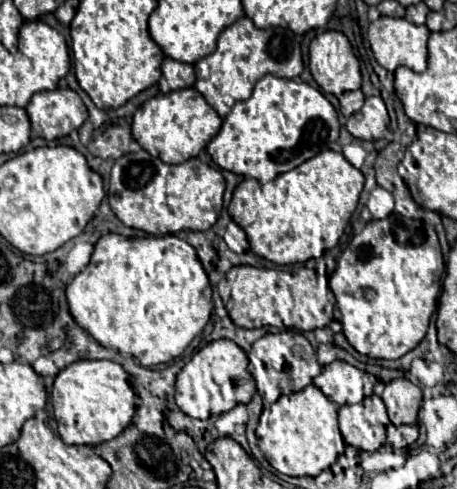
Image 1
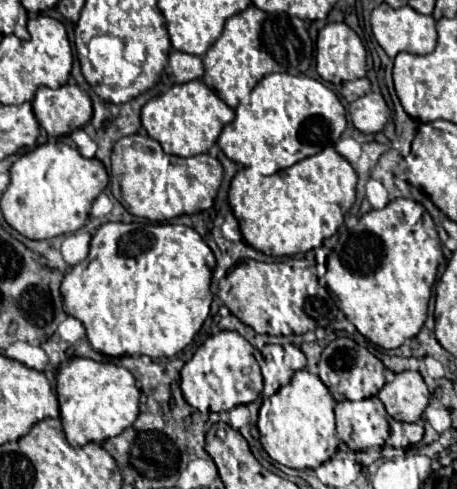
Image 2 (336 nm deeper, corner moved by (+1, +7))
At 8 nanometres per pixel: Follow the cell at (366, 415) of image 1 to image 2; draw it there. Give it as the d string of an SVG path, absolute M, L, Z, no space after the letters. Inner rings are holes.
M377 396L351 402L341 400L335 404L337 436L351 450L367 450L383 446L390 435L388 414Z

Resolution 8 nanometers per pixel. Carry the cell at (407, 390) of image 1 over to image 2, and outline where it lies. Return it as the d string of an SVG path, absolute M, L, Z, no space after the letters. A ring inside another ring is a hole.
M407 370L395 374L395 380L381 388L379 400L395 420L419 422L429 402L429 390L419 372Z

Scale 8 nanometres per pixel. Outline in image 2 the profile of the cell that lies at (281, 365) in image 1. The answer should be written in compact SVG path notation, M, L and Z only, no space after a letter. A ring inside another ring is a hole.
M267 344L254 356L263 376L265 396L273 396L281 386L289 384L291 376L307 364L305 354L293 344Z

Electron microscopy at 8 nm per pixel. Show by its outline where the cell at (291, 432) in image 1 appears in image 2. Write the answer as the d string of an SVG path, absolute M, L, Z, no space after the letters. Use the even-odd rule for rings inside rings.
M307 370L295 372L287 386L279 388L271 398L263 399L257 421L261 446L275 462L283 466L297 470L321 466L335 454L339 444L335 434L333 404L335 400L331 392L325 388L325 384L321 384L317 374Z

